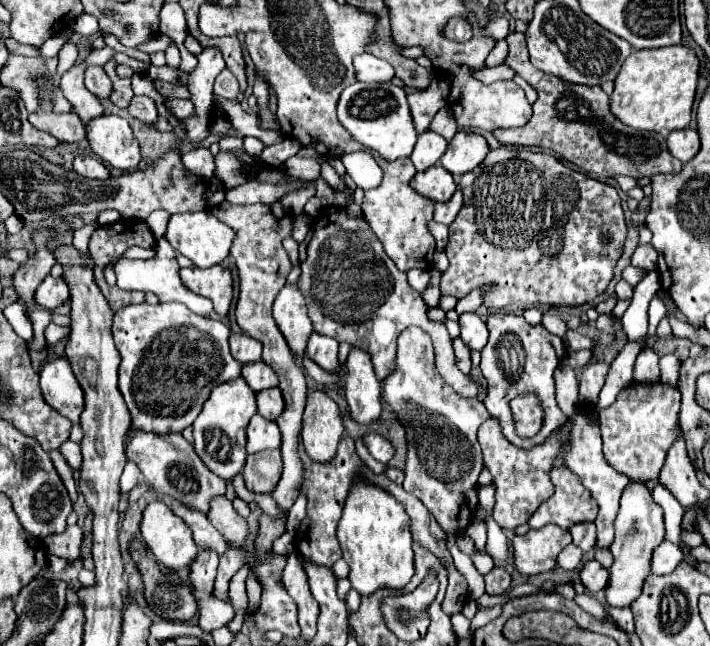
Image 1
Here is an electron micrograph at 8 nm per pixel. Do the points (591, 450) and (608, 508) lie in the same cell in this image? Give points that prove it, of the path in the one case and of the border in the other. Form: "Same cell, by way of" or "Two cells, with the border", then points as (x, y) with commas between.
Same cell, by way of (601, 479)

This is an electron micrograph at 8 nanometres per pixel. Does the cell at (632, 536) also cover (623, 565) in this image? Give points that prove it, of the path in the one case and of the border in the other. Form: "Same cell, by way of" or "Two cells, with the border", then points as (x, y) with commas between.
Same cell, by way of (627, 551)

